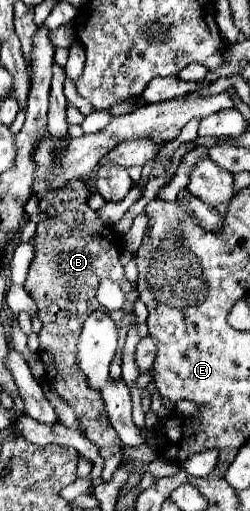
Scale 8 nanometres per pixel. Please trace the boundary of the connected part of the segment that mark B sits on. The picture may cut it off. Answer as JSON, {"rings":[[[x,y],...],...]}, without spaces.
{"rings":[[[45,137],[37,143],[37,149],[33,151],[35,161],[35,181],[33,189],[37,195],[43,195],[39,199],[39,213],[47,215],[47,209],[55,209],[55,215],[47,215],[43,223],[37,223],[37,231],[31,239],[35,247],[35,259],[31,261],[29,275],[25,281],[25,291],[35,299],[39,307],[39,319],[43,321],[43,329],[39,333],[39,355],[45,365],[45,377],[51,387],[57,389],[57,393],[75,409],[77,421],[81,423],[85,435],[101,447],[101,455],[105,459],[103,469],[103,481],[111,481],[117,467],[125,461],[123,457],[123,443],[117,439],[117,433],[113,431],[109,417],[105,415],[105,403],[101,403],[101,393],[97,389],[91,389],[87,385],[87,379],[77,363],[77,341],[83,327],[83,321],[89,317],[89,313],[101,309],[95,291],[101,283],[101,279],[117,281],[119,285],[125,283],[123,265],[119,263],[119,255],[123,249],[121,235],[105,223],[97,211],[89,207],[89,195],[85,181],[73,179],[63,189],[55,189],[55,199],[49,199],[47,193],[51,191],[47,187],[47,175],[61,171],[61,165],[57,163],[57,141],[63,141],[67,137]]]}

